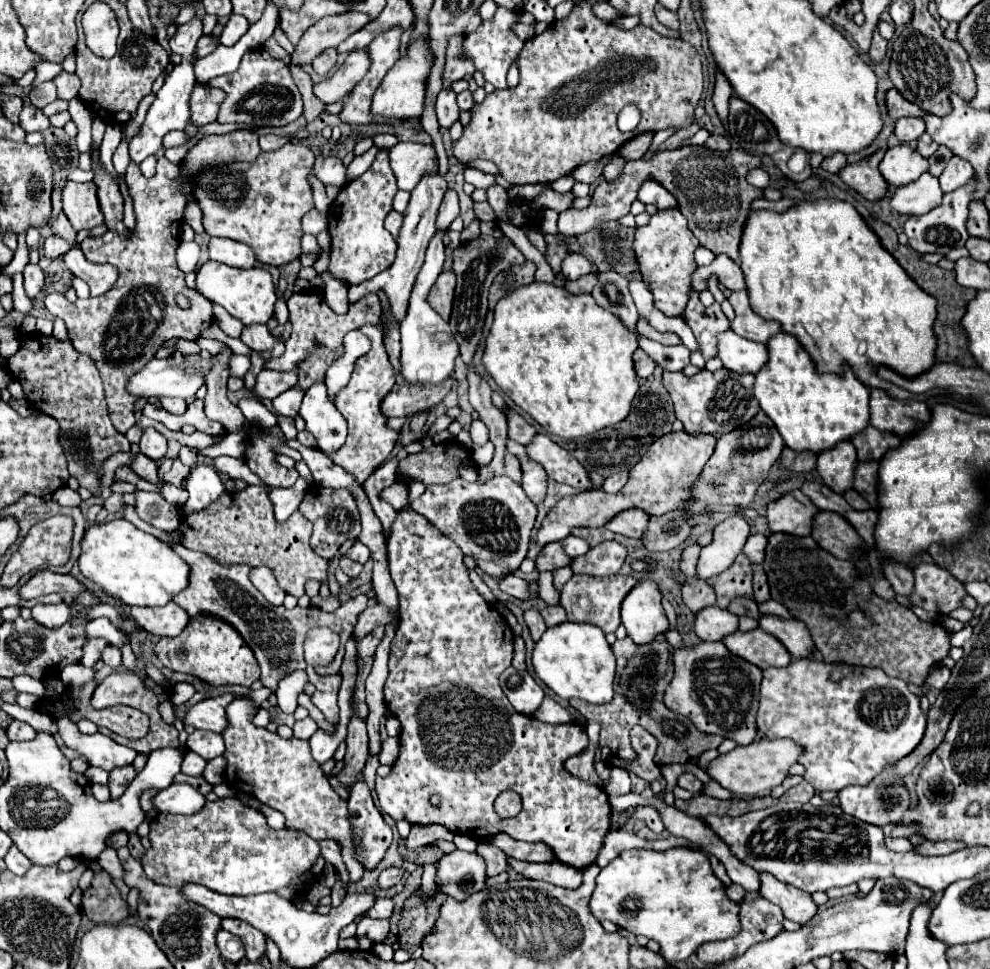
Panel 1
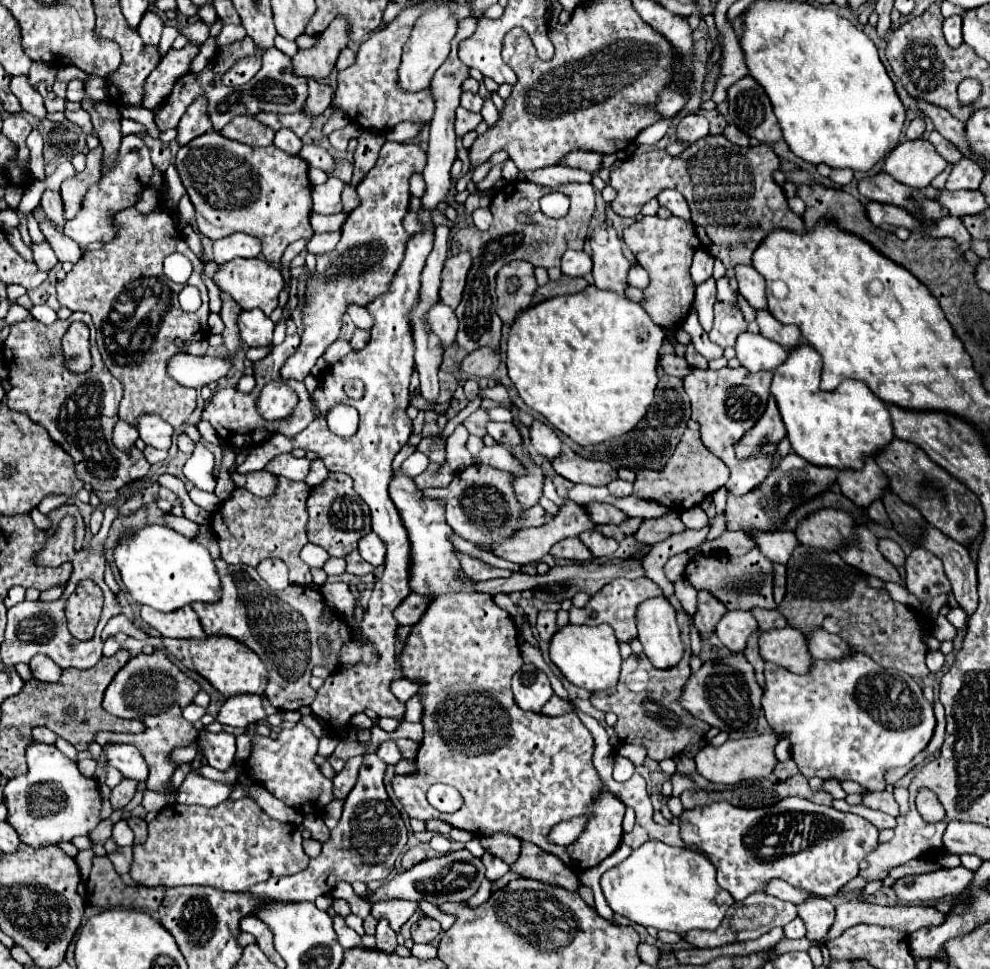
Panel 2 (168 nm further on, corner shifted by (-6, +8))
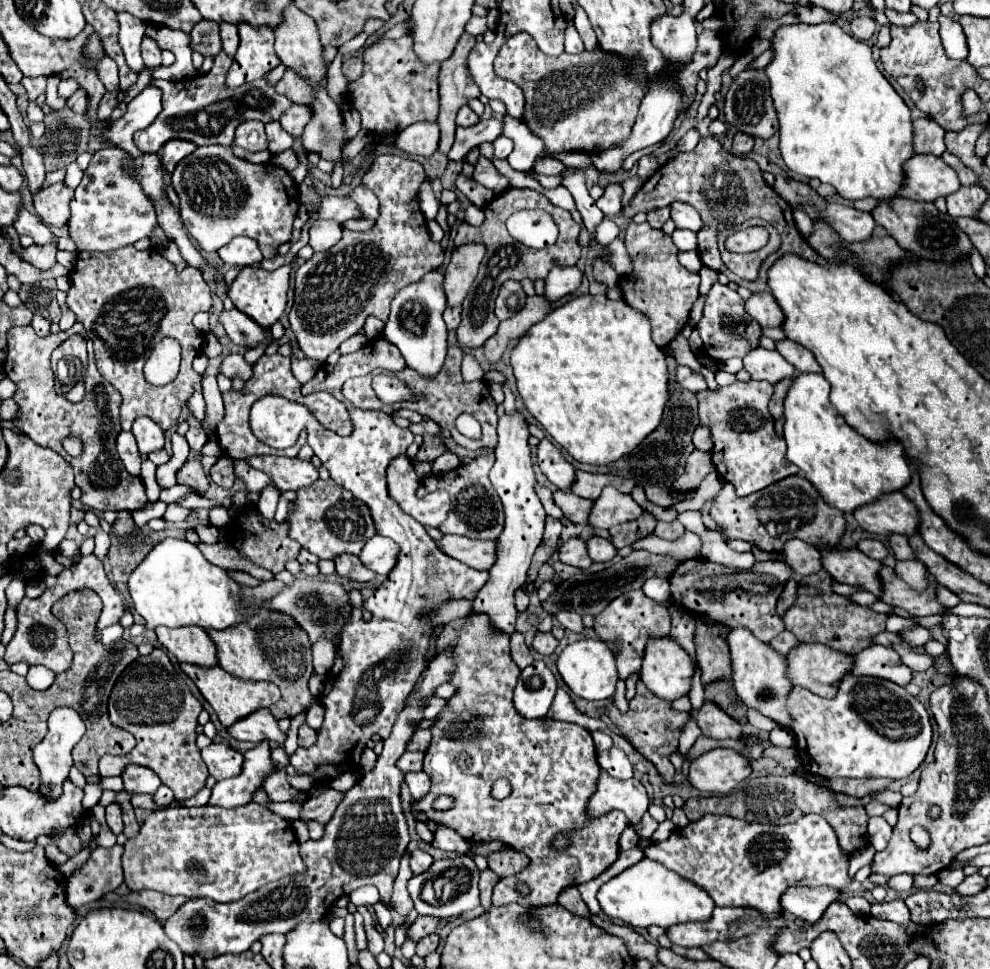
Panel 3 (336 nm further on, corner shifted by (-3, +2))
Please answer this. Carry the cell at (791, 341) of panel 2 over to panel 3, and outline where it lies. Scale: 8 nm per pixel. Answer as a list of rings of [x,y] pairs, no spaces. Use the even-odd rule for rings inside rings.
[[[781,339],[781,341],[775,341],[775,349],[801,373],[805,373],[805,371],[821,371],[821,367],[815,361],[813,353],[809,349],[805,349],[801,343],[795,343],[791,339]]]

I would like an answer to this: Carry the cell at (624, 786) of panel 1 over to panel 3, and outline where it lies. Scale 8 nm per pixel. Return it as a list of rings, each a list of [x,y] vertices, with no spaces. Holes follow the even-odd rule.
[[[611,747],[607,751],[597,753],[597,761],[615,779],[623,779],[625,781],[625,779],[633,777],[633,767],[631,767],[627,755],[617,747]]]

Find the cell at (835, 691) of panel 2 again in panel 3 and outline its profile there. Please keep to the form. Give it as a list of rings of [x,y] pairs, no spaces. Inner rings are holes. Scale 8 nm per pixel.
[[[845,675],[839,683],[839,691],[835,699],[823,699],[819,695],[813,695],[809,689],[793,687],[787,697],[787,709],[793,717],[793,725],[789,729],[795,733],[797,749],[805,771],[809,775],[817,775],[825,779],[831,777],[903,779],[923,763],[933,737],[929,713],[923,707],[923,703],[917,697],[909,695],[905,687],[879,677]]]

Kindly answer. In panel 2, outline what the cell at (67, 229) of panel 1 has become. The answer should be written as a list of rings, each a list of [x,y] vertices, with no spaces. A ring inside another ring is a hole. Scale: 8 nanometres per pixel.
[[[46,189],[46,191],[42,193],[40,207],[44,209],[46,217],[48,217],[50,221],[54,221],[58,227],[62,227],[62,225],[66,223],[66,219],[64,219],[64,213],[62,213],[60,193],[58,193],[58,191],[50,191],[50,189]]]

